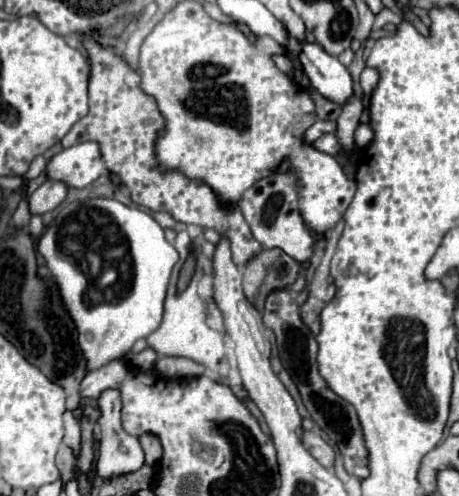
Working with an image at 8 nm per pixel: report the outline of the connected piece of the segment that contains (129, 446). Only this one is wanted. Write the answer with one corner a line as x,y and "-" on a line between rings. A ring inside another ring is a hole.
118,389
102,391
98,397
98,407
102,411
102,417
98,421
98,425
100,425
100,455
96,461
96,475
110,479
112,475
124,475
124,473
138,471
144,465
144,451
142,451
138,439
128,435
122,429
122,423
120,423
120,411
122,411
120,391

